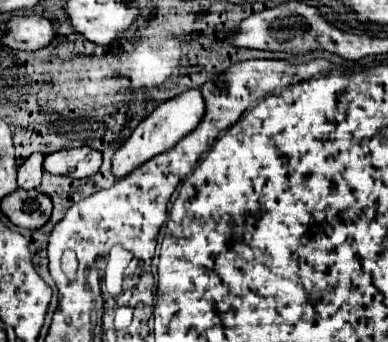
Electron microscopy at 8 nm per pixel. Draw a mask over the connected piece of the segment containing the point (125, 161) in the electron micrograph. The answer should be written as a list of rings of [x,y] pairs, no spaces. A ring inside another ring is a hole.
[[[198,88],[186,90],[180,96],[162,102],[150,116],[146,116],[138,124],[138,128],[132,132],[132,136],[128,138],[128,142],[122,144],[116,150],[116,154],[112,158],[112,174],[116,176],[116,180],[132,174],[138,166],[142,166],[150,158],[154,158],[154,156],[170,150],[182,136],[190,134],[190,130],[194,130],[198,126],[198,122],[202,120],[202,116],[204,116],[204,100],[202,100],[202,94],[200,94]]]

